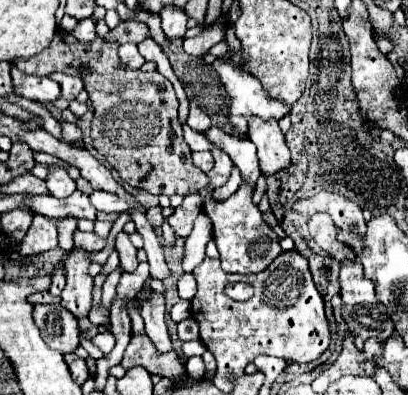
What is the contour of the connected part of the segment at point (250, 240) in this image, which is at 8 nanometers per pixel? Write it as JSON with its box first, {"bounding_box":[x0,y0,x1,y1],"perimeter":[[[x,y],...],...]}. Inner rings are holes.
{"bounding_box":[204,183,282,273],"perimeter":[[[242,183],[240,189],[226,201],[210,201],[204,211],[214,225],[214,241],[220,251],[222,269],[226,273],[260,273],[282,253],[280,239],[264,223],[260,209],[252,203],[252,187]]]}

